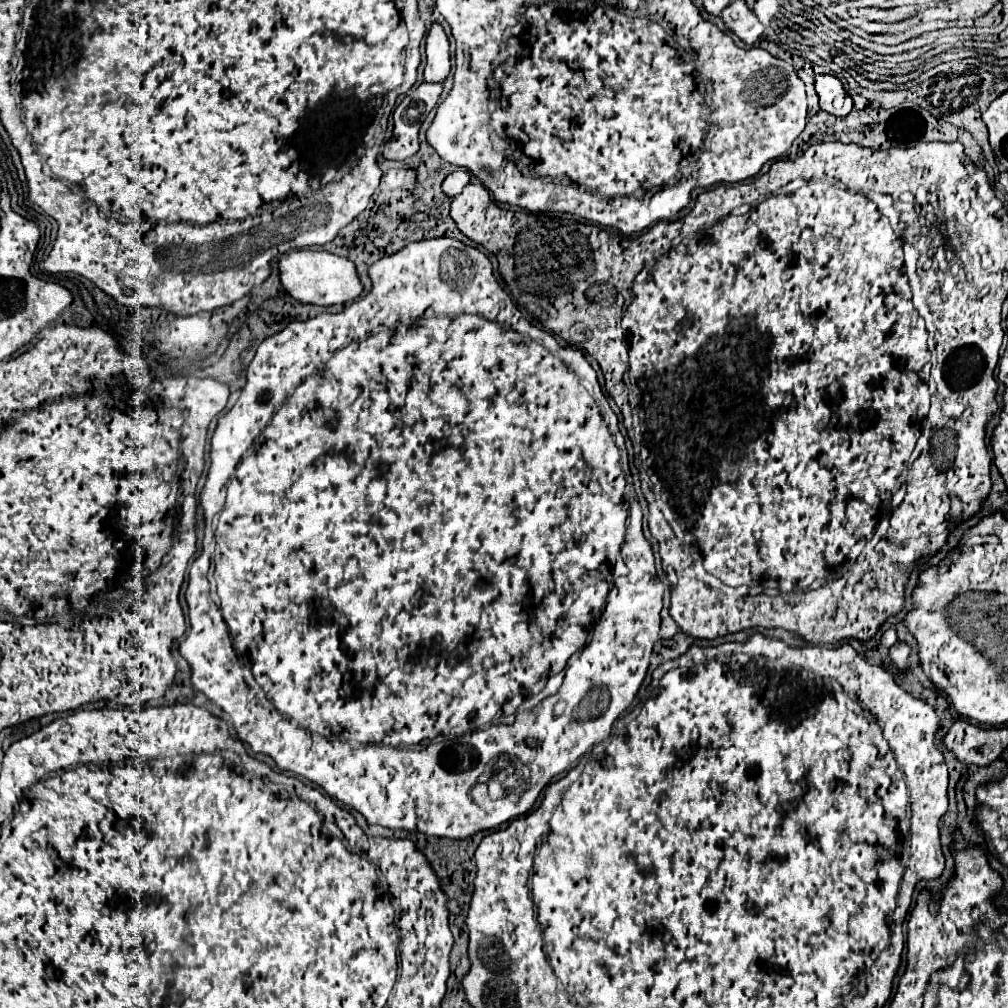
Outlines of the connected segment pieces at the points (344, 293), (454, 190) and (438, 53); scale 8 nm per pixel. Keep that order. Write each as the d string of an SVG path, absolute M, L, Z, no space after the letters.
M292 250L280 256L278 272L284 290L302 304L318 304L318 306L346 304L358 298L362 292L362 284L354 264L346 258L340 258L324 250Z
M456 170L456 172L452 172L452 174L444 180L442 190L444 190L446 196L454 198L454 196L458 196L458 194L464 190L464 186L466 186L468 182L470 182L470 174L468 174L466 170Z
M438 22L432 26L426 38L426 54L428 64L424 70L424 80L444 84L450 74L450 50L448 50L448 36L444 34Z

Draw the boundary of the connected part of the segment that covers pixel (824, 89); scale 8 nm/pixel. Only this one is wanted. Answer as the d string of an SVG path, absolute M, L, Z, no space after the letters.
M816 76L814 86L824 112L844 118L852 110L852 98L844 92L844 86L836 76Z

